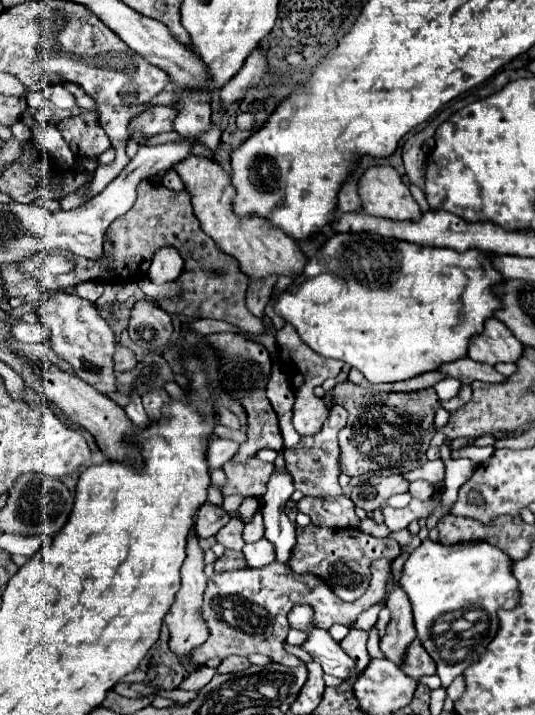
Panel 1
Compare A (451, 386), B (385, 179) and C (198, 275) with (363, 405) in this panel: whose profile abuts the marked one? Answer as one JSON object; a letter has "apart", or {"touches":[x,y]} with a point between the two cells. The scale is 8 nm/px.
{"A":{"touches":[436,393]},"B":"apart","C":"apart"}

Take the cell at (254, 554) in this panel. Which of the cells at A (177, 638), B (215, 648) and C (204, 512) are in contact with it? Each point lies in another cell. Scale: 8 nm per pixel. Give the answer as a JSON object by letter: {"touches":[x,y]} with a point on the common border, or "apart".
{"A":"apart","B":{"touches":[260,567]},"C":"apart"}

